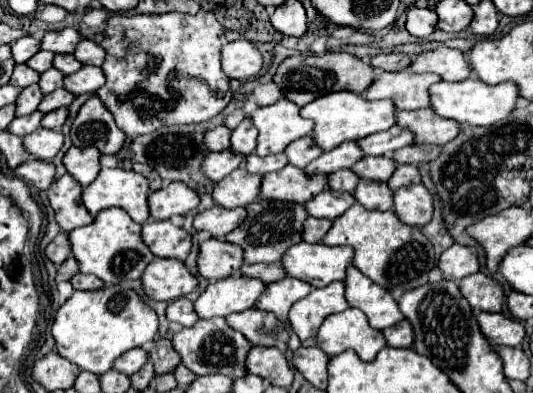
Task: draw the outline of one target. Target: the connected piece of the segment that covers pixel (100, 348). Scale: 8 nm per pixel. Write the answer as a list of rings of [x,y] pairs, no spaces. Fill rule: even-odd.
[[[106,285],[98,291],[74,291],[58,309],[52,333],[62,357],[84,371],[102,375],[112,369],[122,353],[154,339],[158,333],[158,315],[136,291],[120,285]]]

